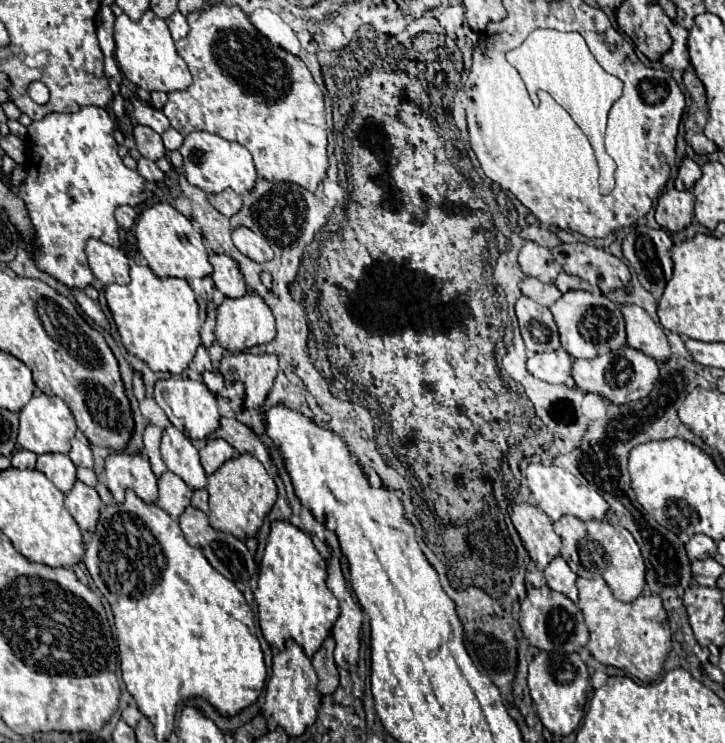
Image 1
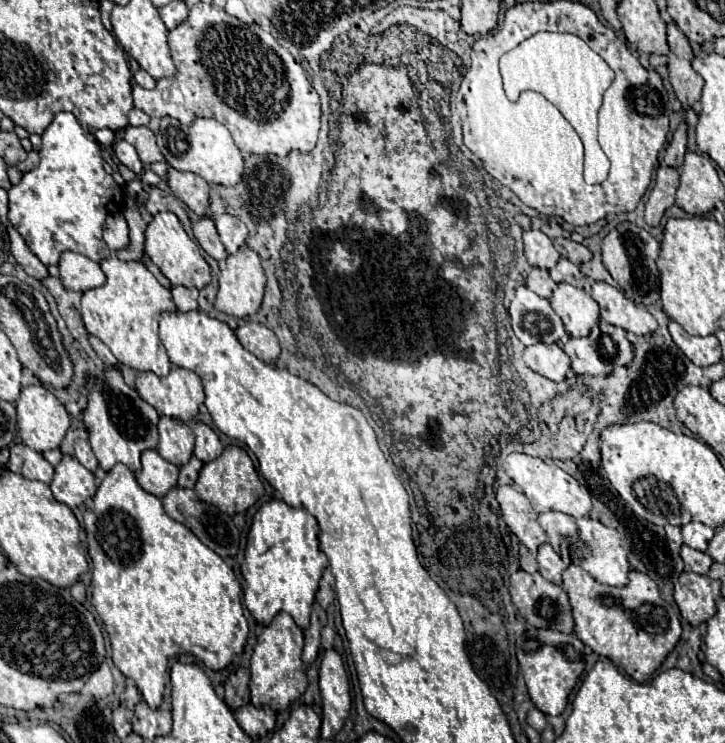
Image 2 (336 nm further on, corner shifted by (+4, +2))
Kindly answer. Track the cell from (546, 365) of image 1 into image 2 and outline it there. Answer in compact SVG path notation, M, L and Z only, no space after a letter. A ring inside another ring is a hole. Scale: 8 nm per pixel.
M536 344L524 350L524 362L540 376L562 382L570 370L570 358L558 344Z

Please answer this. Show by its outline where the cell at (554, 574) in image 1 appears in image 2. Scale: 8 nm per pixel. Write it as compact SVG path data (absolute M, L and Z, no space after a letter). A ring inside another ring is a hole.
M546 542L544 546L540 546L538 550L538 572L552 584L562 584L562 572L566 570L566 564L562 562L562 558L554 552L554 548Z

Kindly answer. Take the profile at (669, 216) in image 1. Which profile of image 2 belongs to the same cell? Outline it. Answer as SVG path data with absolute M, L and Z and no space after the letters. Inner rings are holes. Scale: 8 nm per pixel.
M670 166L658 168L654 188L646 200L646 224L648 226L658 226L664 212L670 206L674 206L678 184L680 184L680 176L676 168L670 168Z

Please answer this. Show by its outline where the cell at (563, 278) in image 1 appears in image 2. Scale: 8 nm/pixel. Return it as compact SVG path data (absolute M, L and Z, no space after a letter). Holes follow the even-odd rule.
M560 258L558 264L550 270L550 276L554 282L566 282L566 284L572 284L572 286L578 286L582 288L584 286L584 274L572 264L568 262L566 258Z

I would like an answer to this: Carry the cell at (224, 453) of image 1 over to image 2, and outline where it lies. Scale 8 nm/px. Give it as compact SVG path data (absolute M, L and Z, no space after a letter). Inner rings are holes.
M192 422L190 428L192 428L194 436L196 436L194 456L196 456L198 460L202 460L204 464L216 460L216 458L222 454L222 450L224 450L224 448L222 448L222 442L220 442L220 438L218 438L218 434L216 434L210 426L206 426L204 422Z

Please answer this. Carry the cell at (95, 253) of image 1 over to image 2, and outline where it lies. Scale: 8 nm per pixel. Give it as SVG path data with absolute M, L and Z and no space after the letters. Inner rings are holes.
M64 252L58 262L58 268L62 284L68 290L84 292L90 288L98 288L106 282L106 274L102 272L100 264L80 252Z

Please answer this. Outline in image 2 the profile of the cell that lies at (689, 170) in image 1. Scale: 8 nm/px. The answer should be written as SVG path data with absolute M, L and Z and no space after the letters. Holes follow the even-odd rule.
M682 122L682 124L676 128L674 138L672 138L672 142L668 144L668 148L666 148L666 154L664 154L666 166L680 168L680 166L684 164L684 154L686 154L686 124Z

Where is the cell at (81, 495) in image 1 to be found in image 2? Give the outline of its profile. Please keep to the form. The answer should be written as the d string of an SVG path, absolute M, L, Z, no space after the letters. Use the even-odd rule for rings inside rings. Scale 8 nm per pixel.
M64 456L62 462L56 466L50 490L58 502L74 510L82 506L88 498L94 498L96 494L94 474L86 470L76 458Z

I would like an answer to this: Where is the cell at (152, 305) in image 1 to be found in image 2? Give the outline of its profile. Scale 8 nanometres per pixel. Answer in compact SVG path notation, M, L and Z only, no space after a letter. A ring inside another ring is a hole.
M110 256L106 260L102 260L100 266L108 278L106 284L100 288L94 288L94 290L86 290L82 296L82 310L80 312L82 312L82 320L84 320L88 334L100 338L124 366L130 366L140 372L150 370L158 376L168 376L170 360L168 360L168 354L166 354L162 340L158 336L158 322L164 312L176 310L176 304L172 300L170 290L166 290L162 284L158 284L158 280L152 276L152 272L142 262L122 262L116 256Z

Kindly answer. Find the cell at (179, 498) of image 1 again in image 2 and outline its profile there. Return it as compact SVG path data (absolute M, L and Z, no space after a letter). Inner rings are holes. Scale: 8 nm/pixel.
M146 450L142 454L142 470L136 474L136 478L146 492L164 498L178 486L178 468L160 458L156 450Z

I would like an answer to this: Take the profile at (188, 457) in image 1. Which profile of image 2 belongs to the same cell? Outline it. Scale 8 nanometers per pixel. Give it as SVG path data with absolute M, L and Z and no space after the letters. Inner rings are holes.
M160 416L158 432L160 432L158 454L164 460L172 462L174 466L188 464L194 454L194 436L192 436L190 426L182 424L178 420Z

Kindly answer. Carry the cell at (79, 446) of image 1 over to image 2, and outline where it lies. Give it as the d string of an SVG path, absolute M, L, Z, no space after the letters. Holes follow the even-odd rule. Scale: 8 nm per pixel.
M76 440L74 444L74 450L76 450L76 458L82 466L86 466L90 472L96 472L98 470L98 460L88 444L88 440Z

